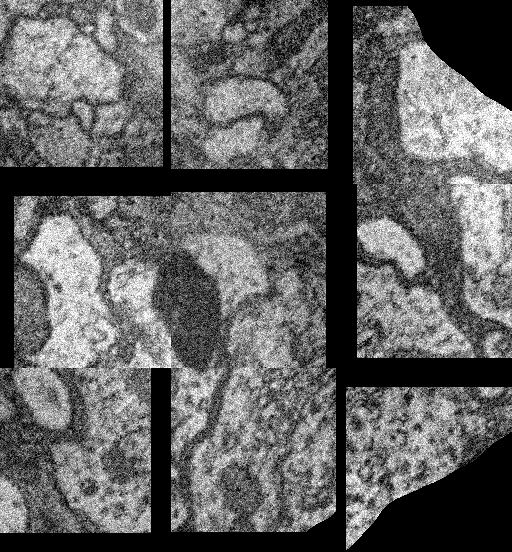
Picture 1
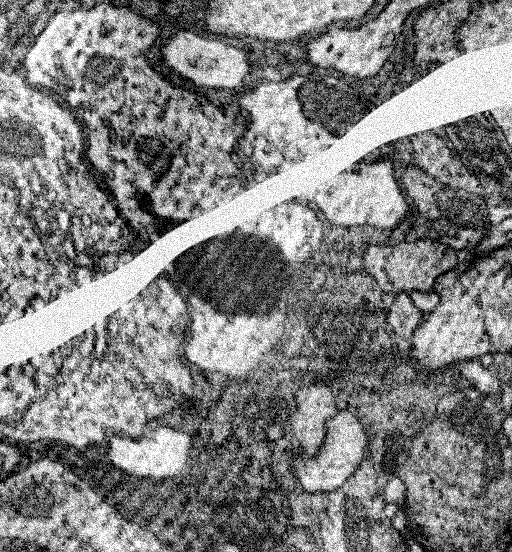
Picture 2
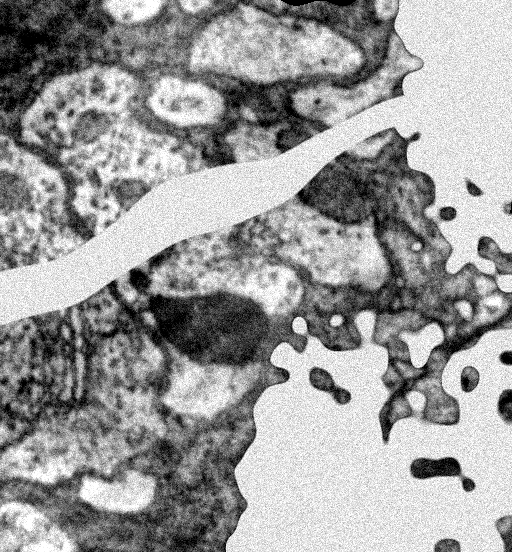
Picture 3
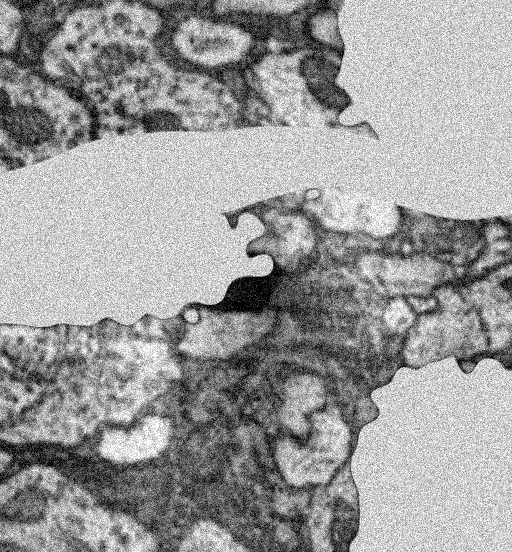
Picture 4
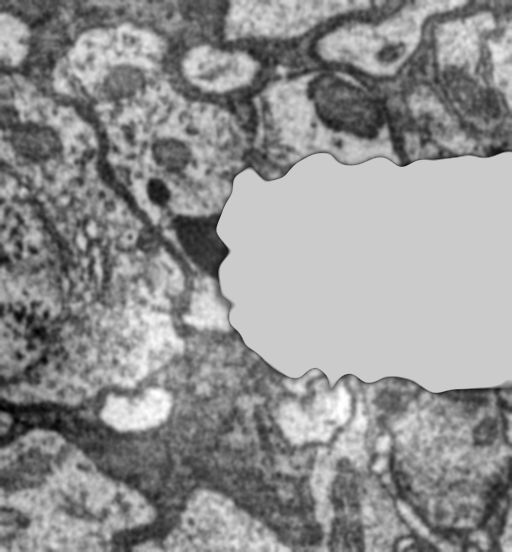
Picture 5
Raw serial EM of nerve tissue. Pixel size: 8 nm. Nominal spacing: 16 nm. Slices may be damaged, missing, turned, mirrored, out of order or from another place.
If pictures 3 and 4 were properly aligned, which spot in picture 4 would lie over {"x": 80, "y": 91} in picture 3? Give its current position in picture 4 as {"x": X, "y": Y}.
{"x": 102, "y": 24}

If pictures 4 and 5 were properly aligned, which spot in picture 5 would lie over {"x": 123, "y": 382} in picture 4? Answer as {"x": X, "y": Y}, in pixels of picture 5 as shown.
{"x": 128, "y": 348}

